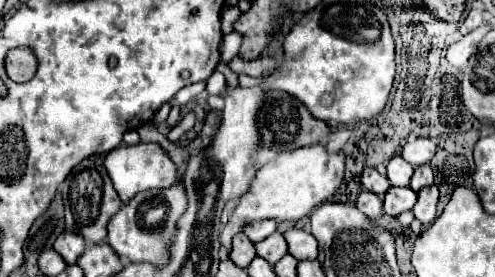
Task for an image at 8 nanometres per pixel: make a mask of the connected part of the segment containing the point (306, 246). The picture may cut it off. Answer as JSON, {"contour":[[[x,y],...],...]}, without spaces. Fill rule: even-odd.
{"contour":[[[288,229],[284,233],[284,237],[288,241],[290,255],[294,255],[298,261],[318,257],[318,241],[314,239],[312,233],[308,233],[304,229]]]}

